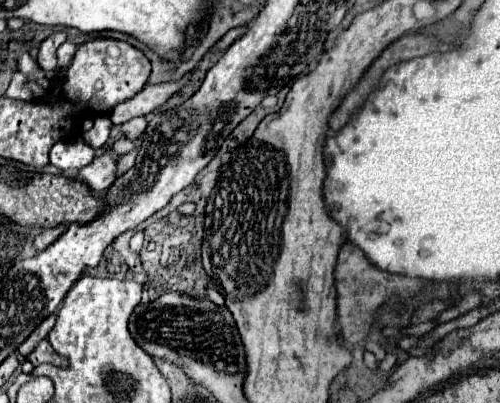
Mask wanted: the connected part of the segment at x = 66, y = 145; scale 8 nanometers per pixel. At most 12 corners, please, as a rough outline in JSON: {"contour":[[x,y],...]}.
{"contour":[[83,138],[57,142],[51,164],[59,170],[81,170],[95,150]]}

